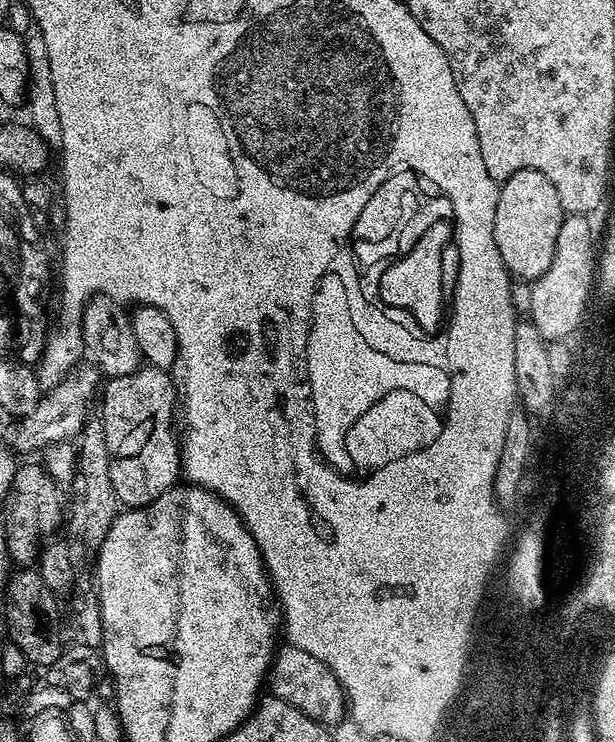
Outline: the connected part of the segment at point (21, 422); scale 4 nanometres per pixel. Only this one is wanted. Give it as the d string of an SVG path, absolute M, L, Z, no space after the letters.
M88 362L83 364L81 363L73 368L71 372L67 372L60 384L43 393L37 403L37 408L32 413L28 416L21 416L15 422L12 422L14 424L8 428L8 441L6 441L6 444L13 453L32 452L35 448L44 450L49 445L68 442L79 437L85 424L90 419L92 399L95 396L97 399L102 388L100 369Z

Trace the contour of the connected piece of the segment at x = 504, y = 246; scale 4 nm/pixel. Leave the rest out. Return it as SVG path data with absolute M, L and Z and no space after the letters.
M518 170L518 174L500 184L498 210L494 214L494 242L498 242L498 254L502 254L502 262L513 277L535 282L547 270L554 258L558 230L565 215L554 182L538 170Z

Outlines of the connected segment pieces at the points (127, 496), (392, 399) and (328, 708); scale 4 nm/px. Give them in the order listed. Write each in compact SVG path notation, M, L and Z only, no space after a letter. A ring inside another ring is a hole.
M142 366L134 374L126 374L122 378L111 378L103 385L102 400L104 396L104 414L102 421L105 428L106 447L109 450L110 479L114 484L114 492L117 494L119 503L125 509L129 508L147 508L153 504L166 489L173 487L181 479L182 465L180 463L180 446L178 436L172 433L172 407L178 404L178 385L174 379L173 373L167 368L154 368L151 366Z
M396 384L358 412L358 416L342 432L344 438L340 450L344 450L348 462L352 462L352 458L370 458L378 460L378 468L384 468L396 462L400 452L408 452L408 448L416 448L416 444L424 444L424 440L432 440L432 436L436 436L436 428L440 428L440 404L444 404L444 400L430 404L418 392ZM352 424L356 424L360 432L352 432ZM348 436L356 440L356 448L360 448L360 452L356 452L356 448L348 448Z
M285 643L275 653L272 666L268 669L266 684L282 702L290 702L306 718L314 718L314 722L325 726L335 725L345 719L346 697L344 687L334 678L334 674L318 658L306 654L306 650L298 650L298 646Z

